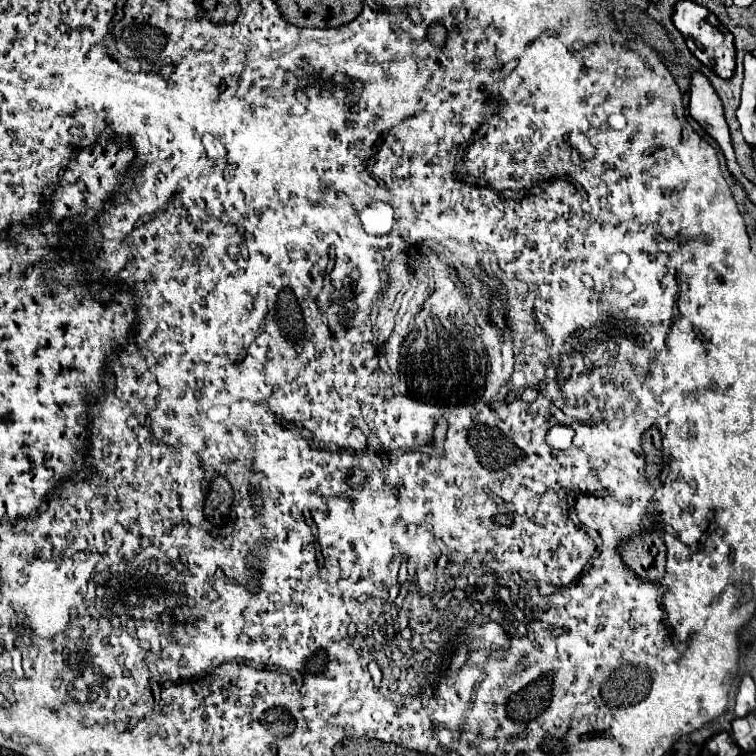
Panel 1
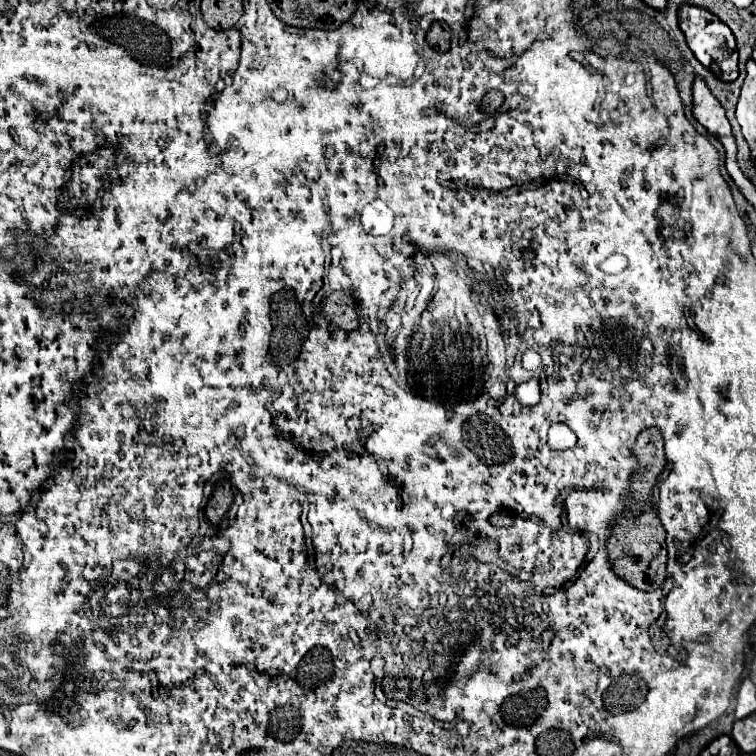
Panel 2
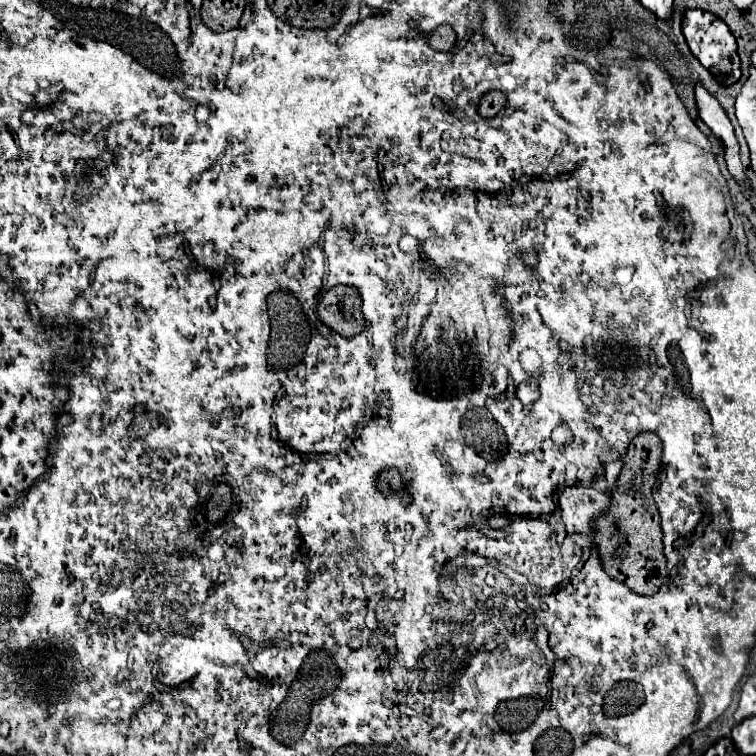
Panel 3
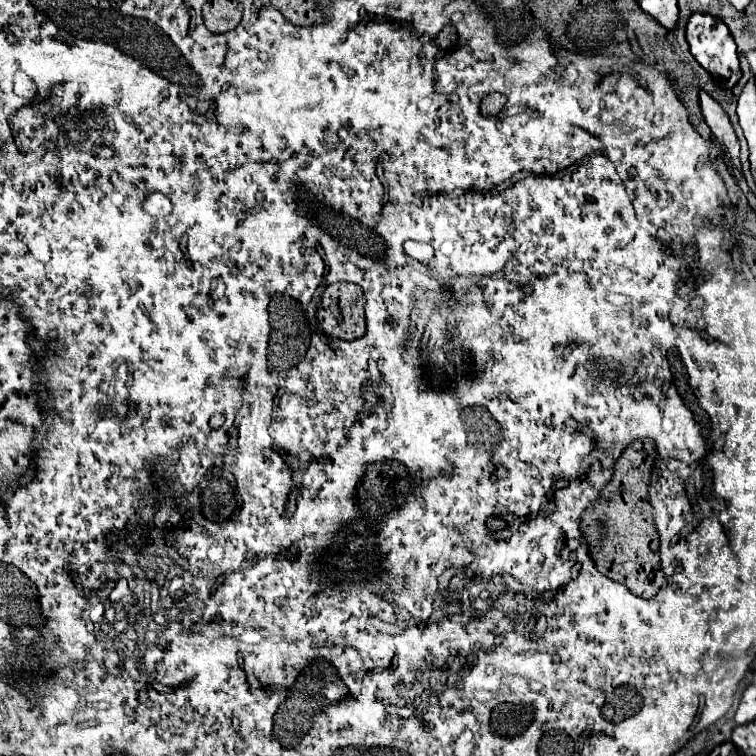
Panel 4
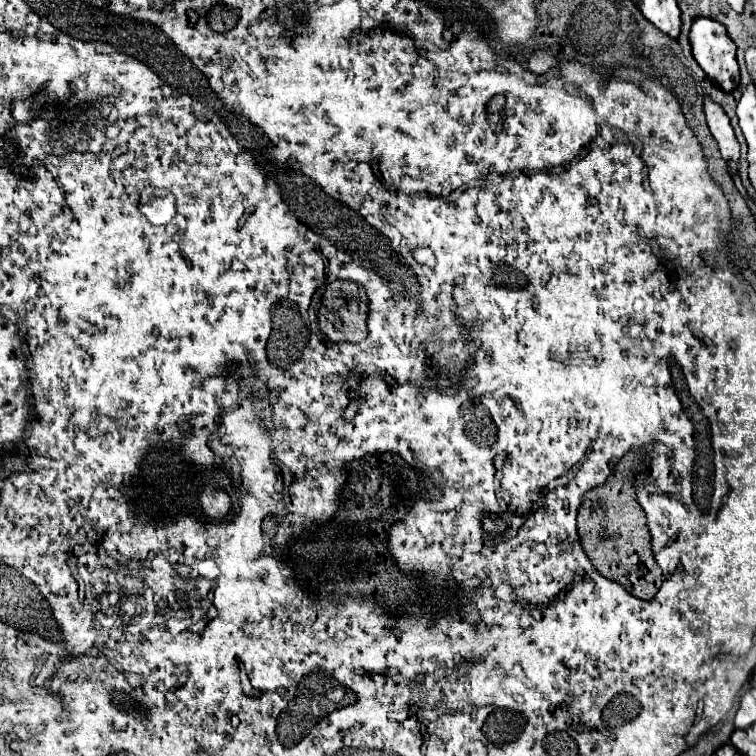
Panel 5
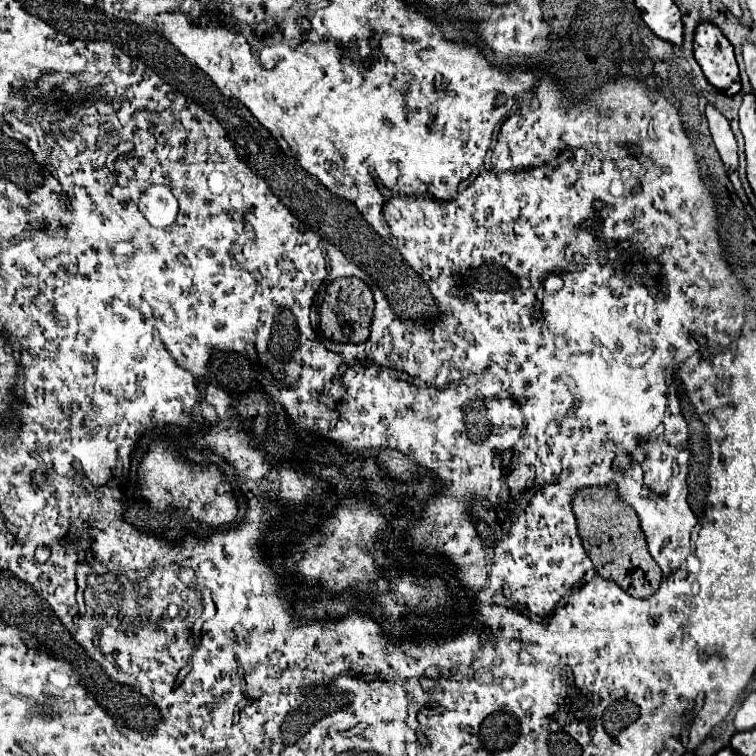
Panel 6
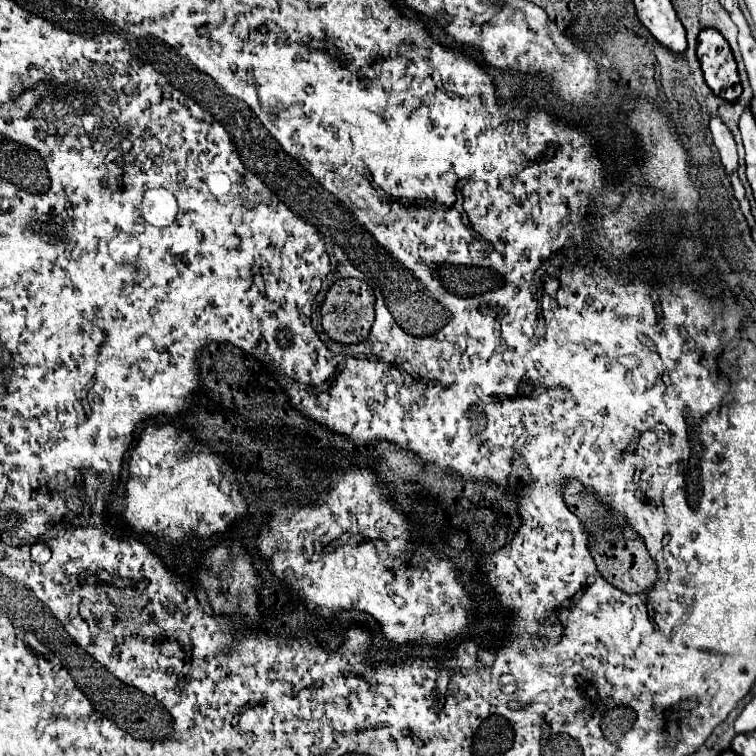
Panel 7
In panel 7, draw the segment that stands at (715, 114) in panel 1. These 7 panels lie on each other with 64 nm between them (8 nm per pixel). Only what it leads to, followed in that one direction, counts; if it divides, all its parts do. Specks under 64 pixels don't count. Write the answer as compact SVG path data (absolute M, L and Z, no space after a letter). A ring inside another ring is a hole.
M718 116L710 118L710 132L712 132L714 144L716 144L718 152L720 152L726 174L736 172L738 170L738 154L736 154L736 142L734 142L732 132L726 128L726 124Z

